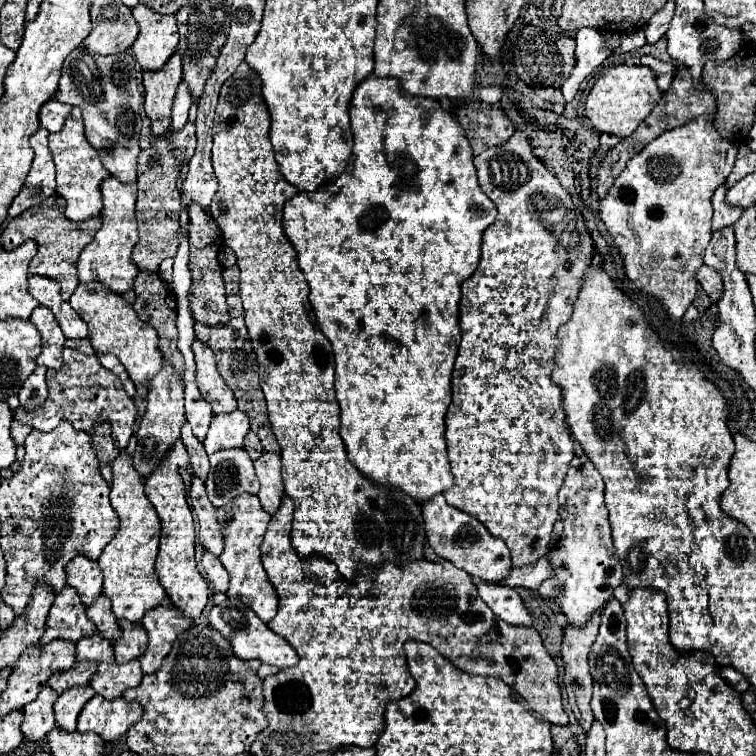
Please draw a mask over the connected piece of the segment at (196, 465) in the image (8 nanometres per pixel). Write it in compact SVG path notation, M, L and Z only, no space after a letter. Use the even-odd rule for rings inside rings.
M185 422L183 428L181 428L181 442L185 444L185 448L191 456L191 470L195 472L195 476L205 478L207 472L209 472L209 456L203 448L203 442L193 436L189 422Z

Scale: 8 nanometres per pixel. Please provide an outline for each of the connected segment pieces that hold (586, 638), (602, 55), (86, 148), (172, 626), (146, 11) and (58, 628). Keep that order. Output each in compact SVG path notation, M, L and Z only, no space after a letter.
M595 610L591 614L591 618L587 620L585 626L575 628L573 624L565 624L565 634L563 634L563 642L561 642L561 658L563 658L563 666L565 666L565 690L569 696L569 706L575 714L575 718L579 720L579 724L587 730L593 722L593 712L589 708L589 700L591 700L591 692L593 692L593 680L591 680L591 672L589 672L589 664L587 664L587 656L589 656L589 646L593 644L597 630L599 630L599 622L601 622L601 610Z
M579 28L575 34L577 50L575 50L575 68L569 76L569 80L561 86L561 92L565 96L565 102L571 102L573 96L579 90L579 84L607 58L611 56L611 50L605 46L607 32L599 28Z
M73 106L73 112L65 120L63 130L49 134L49 150L51 150L55 166L57 166L57 194L61 194L67 200L65 216L73 222L81 222L81 220L99 216L99 212L103 210L101 182L109 176L109 172L105 170L97 152L91 148L91 144L87 142L87 138L83 134L81 108Z
M169 598L163 600L163 604L153 608L151 612L147 612L147 616L143 616L141 624L143 624L143 628L147 630L147 636L149 636L147 650L139 658L143 674L157 672L163 658L169 654L175 638L183 630L193 626L193 622L183 618L181 612L171 604Z
M137 4L131 12L139 24L139 36L131 46L137 62L143 70L161 70L179 42L175 16L159 16L145 4Z
M65 586L59 596L55 596L55 602L47 616L47 630L43 634L43 640L39 642L39 648L47 646L55 638L79 642L81 638L93 636L95 626L87 620L83 602L79 600L79 594L75 588Z

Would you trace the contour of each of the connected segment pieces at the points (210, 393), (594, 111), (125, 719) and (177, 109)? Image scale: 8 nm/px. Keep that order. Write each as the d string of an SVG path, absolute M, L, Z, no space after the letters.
M199 340L193 342L193 354L197 364L197 386L201 390L201 396L207 404L211 404L215 414L227 414L237 410L237 400L231 392L231 388L223 382L221 374L217 372L215 356L211 348Z
M613 66L607 74L599 76L593 84L587 102L585 116L591 120L597 132L613 134L619 138L627 138L655 108L661 100L661 90L655 84L655 74L647 66Z
M93 696L79 714L79 732L95 732L105 742L119 740L137 720L141 720L143 708L137 702L105 700L101 696Z
M181 82L179 92L175 96L175 104L173 104L173 122L171 122L171 130L177 132L187 124L187 112L191 106L191 96L187 96L187 86Z

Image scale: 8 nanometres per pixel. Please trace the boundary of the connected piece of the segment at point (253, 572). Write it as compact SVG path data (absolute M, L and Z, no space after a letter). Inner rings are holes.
M243 494L237 496L229 506L223 506L217 510L217 520L223 522L223 532L225 532L225 548L219 560L223 562L225 570L231 576L231 584L227 590L229 598L237 598L243 604L247 604L265 624L271 622L271 618L277 614L279 606L279 596L269 582L263 564L261 564L261 542L265 536L265 530L269 526L269 514L263 512L259 498L253 494Z

